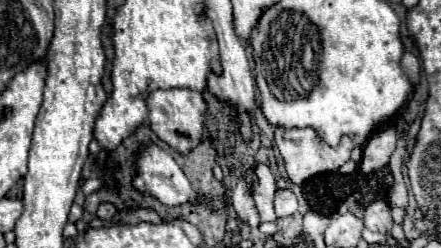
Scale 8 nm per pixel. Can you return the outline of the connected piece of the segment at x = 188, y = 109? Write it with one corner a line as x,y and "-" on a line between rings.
170,88
170,90
156,90
148,98
148,108
150,108
150,128
152,132
178,150
180,154
188,154
202,138
206,138
206,128
204,128
204,118
206,118
206,100
202,98
200,92
188,90
188,88

